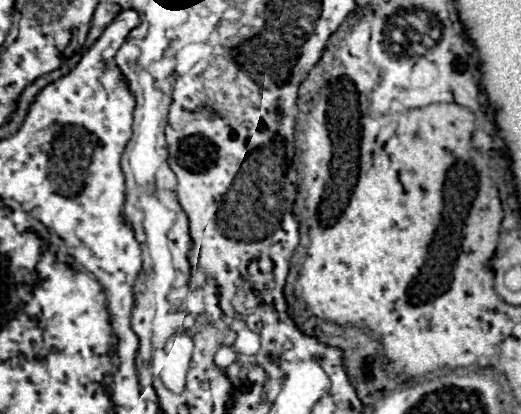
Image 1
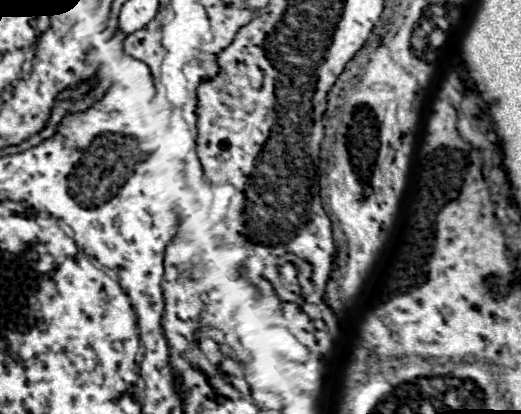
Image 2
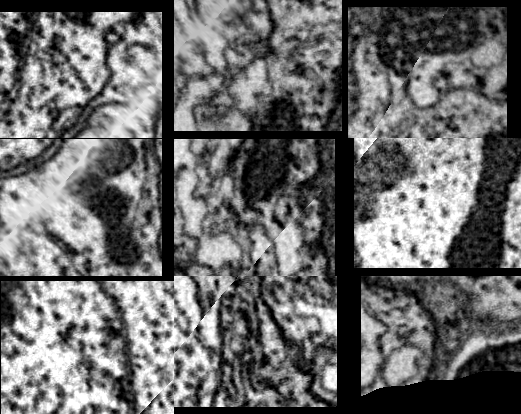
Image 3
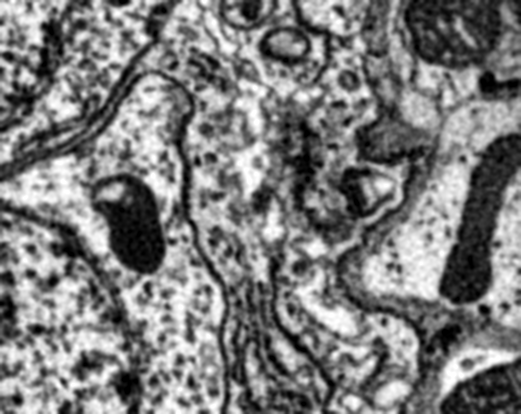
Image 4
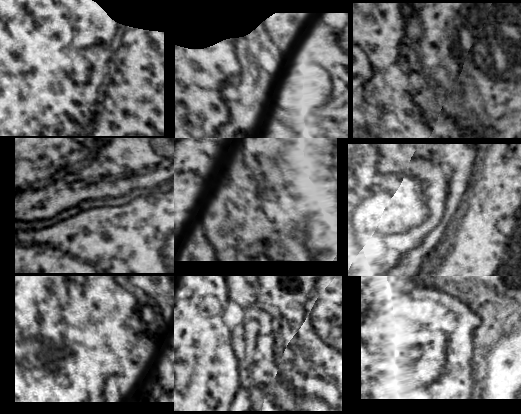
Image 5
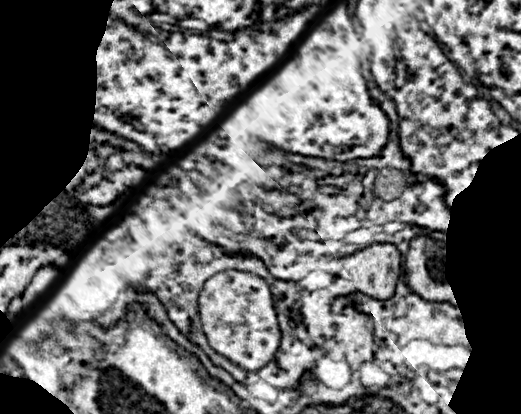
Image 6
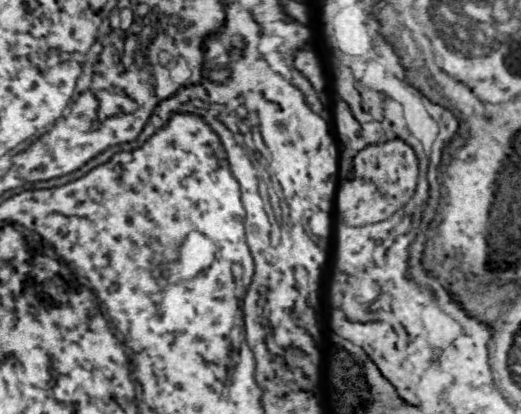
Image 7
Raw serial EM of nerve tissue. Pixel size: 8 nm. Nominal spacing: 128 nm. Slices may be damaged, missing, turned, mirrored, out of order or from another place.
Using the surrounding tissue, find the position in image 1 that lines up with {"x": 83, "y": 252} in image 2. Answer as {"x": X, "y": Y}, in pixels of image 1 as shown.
{"x": 67, "y": 253}

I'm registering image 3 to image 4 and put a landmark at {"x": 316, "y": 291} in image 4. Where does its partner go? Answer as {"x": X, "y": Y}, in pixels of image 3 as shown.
{"x": 319, "y": 273}

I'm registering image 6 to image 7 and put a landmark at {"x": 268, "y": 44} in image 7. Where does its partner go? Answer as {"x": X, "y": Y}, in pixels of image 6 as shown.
{"x": 399, "y": 235}

